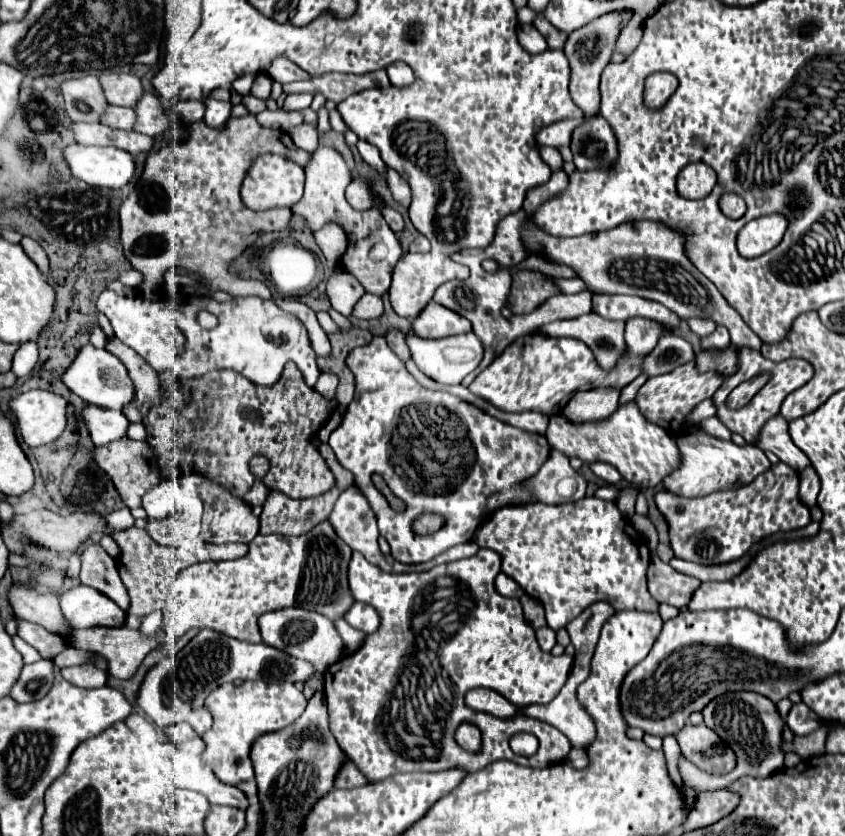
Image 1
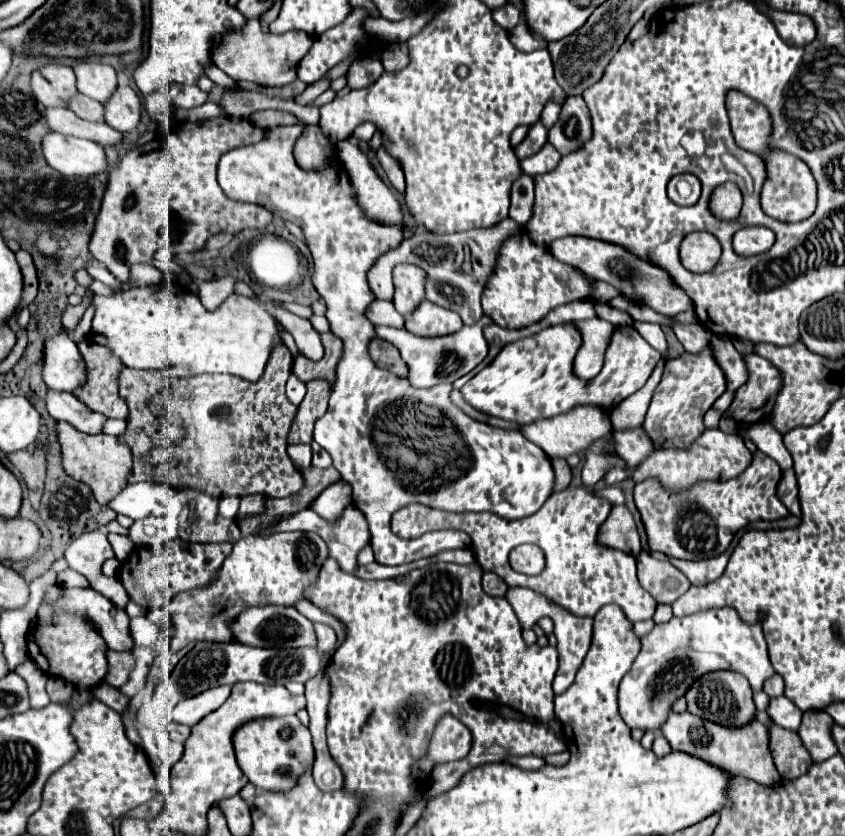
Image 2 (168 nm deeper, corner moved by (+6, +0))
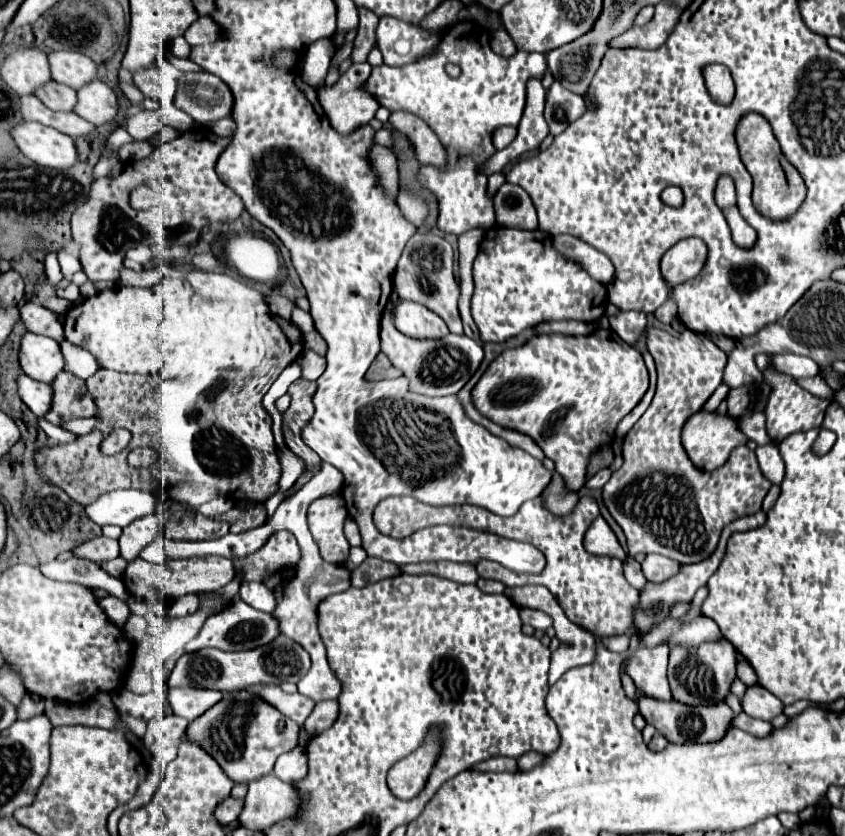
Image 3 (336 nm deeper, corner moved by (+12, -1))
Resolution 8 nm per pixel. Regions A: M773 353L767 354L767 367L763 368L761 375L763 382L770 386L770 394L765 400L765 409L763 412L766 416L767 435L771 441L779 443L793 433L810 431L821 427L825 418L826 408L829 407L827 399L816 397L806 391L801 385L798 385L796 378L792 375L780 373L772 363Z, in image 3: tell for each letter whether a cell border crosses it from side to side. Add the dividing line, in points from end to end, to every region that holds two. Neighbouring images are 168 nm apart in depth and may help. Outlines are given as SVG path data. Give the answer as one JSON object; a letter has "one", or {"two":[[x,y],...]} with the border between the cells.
{"A":"one"}

